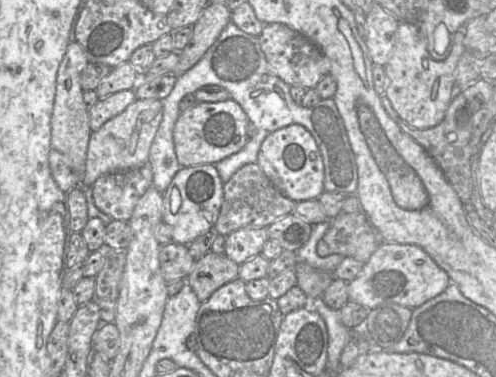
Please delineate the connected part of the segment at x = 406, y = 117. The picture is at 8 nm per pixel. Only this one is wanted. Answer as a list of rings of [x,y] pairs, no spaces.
[[[400,22],[394,49],[384,65],[387,76],[385,94],[399,117],[414,128],[430,128],[439,124],[457,92],[455,70],[464,52],[465,25],[449,35],[450,46],[444,60],[432,58],[427,49],[427,39],[418,26]]]

